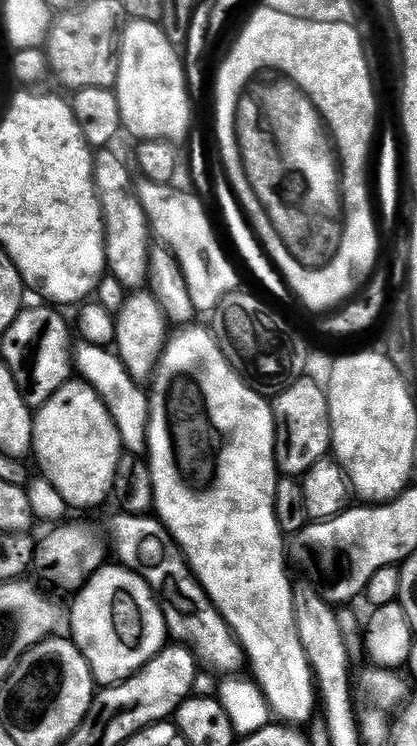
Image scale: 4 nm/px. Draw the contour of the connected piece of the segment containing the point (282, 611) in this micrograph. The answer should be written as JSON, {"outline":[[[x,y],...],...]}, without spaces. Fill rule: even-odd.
{"outline":[[[184,326],[179,329],[180,332],[169,339],[167,346],[164,348],[164,353],[162,358],[158,362],[156,367],[156,374],[152,377],[150,381],[150,395],[148,398],[148,422],[149,425],[155,426],[155,424],[164,424],[164,429],[161,432],[154,432],[154,430],[148,432],[148,447],[146,449],[146,459],[148,462],[148,469],[152,472],[152,477],[154,478],[154,498],[156,503],[154,505],[155,515],[158,517],[161,524],[168,529],[170,535],[172,535],[173,540],[175,540],[176,545],[180,547],[180,551],[183,552],[185,560],[188,561],[188,567],[191,568],[193,576],[195,576],[198,583],[204,587],[204,593],[210,597],[212,604],[216,609],[222,614],[222,618],[226,623],[228,623],[229,628],[232,630],[232,635],[235,636],[236,640],[239,642],[240,647],[243,649],[247,667],[250,669],[252,667],[251,675],[254,677],[257,684],[264,692],[264,697],[268,699],[268,706],[271,715],[275,717],[277,721],[283,722],[288,726],[296,726],[292,724],[304,724],[312,715],[317,715],[318,712],[318,689],[316,686],[315,679],[312,675],[312,667],[310,662],[306,658],[306,650],[302,650],[302,638],[298,638],[298,626],[296,625],[296,619],[294,618],[294,598],[292,597],[292,585],[294,583],[293,577],[288,577],[288,564],[284,561],[284,539],[286,539],[285,533],[281,531],[279,518],[276,516],[276,504],[277,504],[277,491],[281,487],[280,480],[282,481],[281,473],[276,467],[276,414],[273,405],[269,403],[264,396],[260,394],[255,387],[251,388],[238,373],[232,369],[233,361],[229,357],[225,356],[224,349],[217,337],[212,336],[204,328],[196,328],[197,326]]]}

